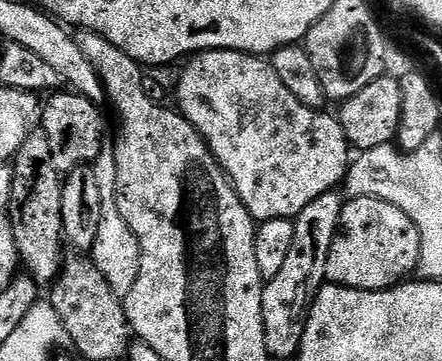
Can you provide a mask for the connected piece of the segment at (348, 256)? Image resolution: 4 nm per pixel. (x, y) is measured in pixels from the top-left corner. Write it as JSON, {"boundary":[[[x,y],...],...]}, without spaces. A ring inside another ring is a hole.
{"boundary":[[[349,198],[327,256],[325,277],[334,286],[388,290],[416,271],[420,247],[419,228],[407,212],[382,198]]]}

